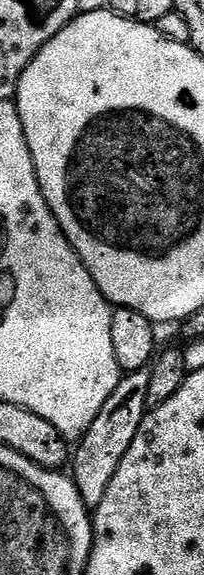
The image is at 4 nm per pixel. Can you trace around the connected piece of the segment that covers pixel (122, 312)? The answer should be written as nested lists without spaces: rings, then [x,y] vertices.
[[[115,307],[111,312],[111,332],[113,333],[113,353],[117,357],[117,365],[120,372],[141,371],[149,368],[149,393],[147,401],[151,407],[160,407],[188,377],[188,369],[185,365],[185,350],[175,347],[167,347],[155,359],[155,364],[151,365],[151,358],[155,355],[155,331],[156,324],[151,322],[149,317],[137,313],[128,307]]]

